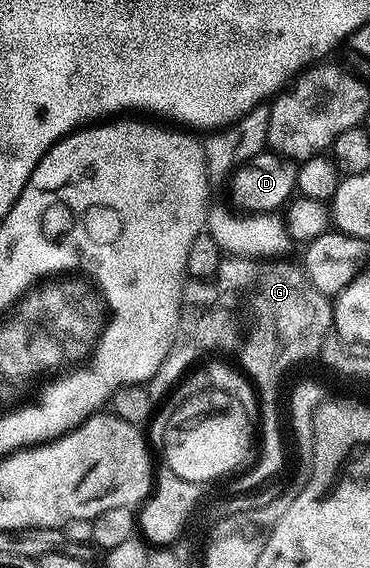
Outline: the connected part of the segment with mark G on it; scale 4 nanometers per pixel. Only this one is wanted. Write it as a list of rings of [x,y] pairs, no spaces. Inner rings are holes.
[[[244,257],[222,258],[212,279],[186,282],[181,297],[181,305],[189,305],[187,309],[191,309],[191,339],[197,339],[197,347],[211,347],[211,357],[224,357],[236,364],[245,378],[252,383],[261,404],[261,460],[250,471],[240,472],[242,492],[245,493],[260,488],[265,483],[264,479],[275,474],[277,466],[281,463],[281,419],[277,416],[277,394],[281,391],[281,382],[284,381],[285,374],[296,363],[301,363],[312,355],[320,356],[326,346],[325,338],[328,335],[330,337],[334,330],[333,304],[330,296],[313,286],[310,276],[300,266],[292,267],[289,263],[281,262],[285,261]]]

